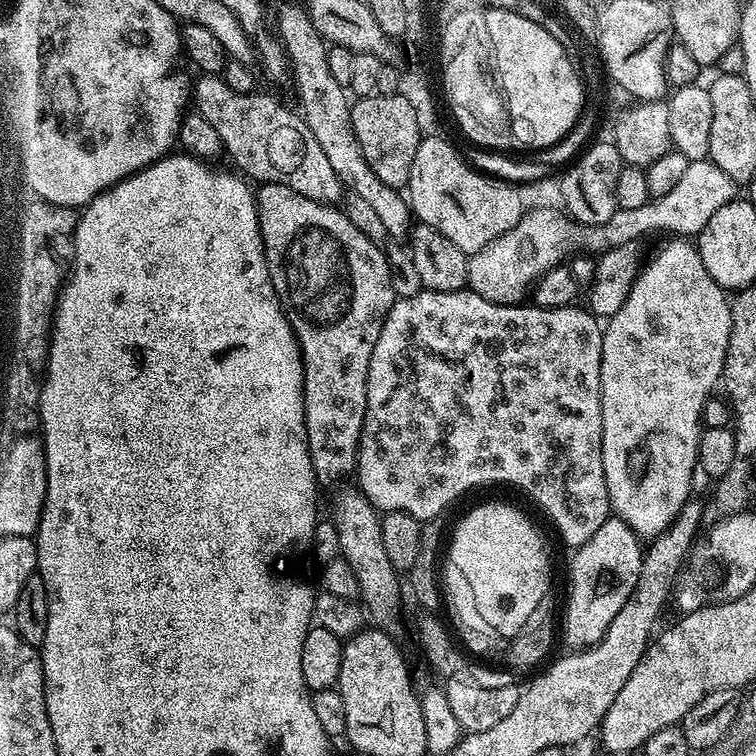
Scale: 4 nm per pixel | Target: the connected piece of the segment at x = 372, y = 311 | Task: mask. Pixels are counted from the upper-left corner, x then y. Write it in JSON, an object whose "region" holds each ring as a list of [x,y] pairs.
{"region":[[[260,184],[255,189],[256,209],[258,210],[258,222],[260,233],[264,243],[264,253],[268,263],[268,273],[272,279],[272,285],[276,295],[280,297],[280,304],[284,308],[286,318],[294,330],[296,340],[300,344],[300,353],[304,359],[304,425],[308,435],[308,449],[314,466],[317,485],[336,484],[339,480],[351,477],[356,471],[356,459],[360,454],[360,435],[366,418],[366,382],[370,370],[370,354],[374,354],[374,342],[378,342],[378,334],[382,334],[382,326],[386,322],[388,312],[398,297],[390,286],[390,266],[388,265],[388,253],[379,244],[375,244],[354,222],[350,222],[347,211],[330,204],[319,204],[294,190],[290,186],[281,184]]]}

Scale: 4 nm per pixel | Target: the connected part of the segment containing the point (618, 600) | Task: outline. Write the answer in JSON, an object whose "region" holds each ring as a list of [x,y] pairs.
{"region":[[[609,518],[598,526],[594,538],[571,553],[572,585],[568,588],[568,609],[564,612],[564,640],[569,649],[579,650],[598,643],[626,598],[634,594],[646,551],[645,545],[640,544],[641,537],[626,522]]]}

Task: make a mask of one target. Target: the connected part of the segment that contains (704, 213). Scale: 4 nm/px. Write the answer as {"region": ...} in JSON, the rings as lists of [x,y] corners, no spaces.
{"region":[[[709,159],[693,160],[686,166],[686,174],[682,174],[674,190],[649,199],[647,204],[638,206],[638,210],[617,208],[610,222],[587,225],[583,229],[584,244],[589,253],[599,254],[631,244],[637,239],[635,236],[644,236],[647,232],[670,232],[666,234],[676,238],[696,238],[719,208],[737,196],[738,186],[730,174],[722,174],[722,170],[718,170]]]}

